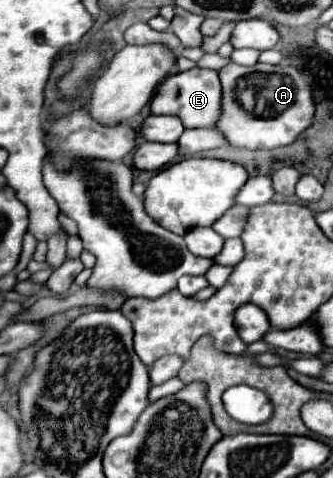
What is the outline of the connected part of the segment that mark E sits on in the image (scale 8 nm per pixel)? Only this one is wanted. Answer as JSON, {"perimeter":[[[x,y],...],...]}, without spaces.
{"perimeter":[[[195,67],[177,75],[169,75],[165,81],[159,83],[151,99],[151,113],[177,115],[181,117],[183,127],[213,127],[213,121],[217,121],[221,109],[219,99],[221,99],[221,83],[217,71]]]}

